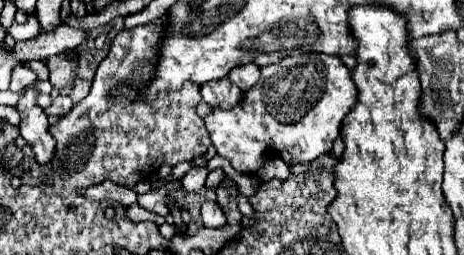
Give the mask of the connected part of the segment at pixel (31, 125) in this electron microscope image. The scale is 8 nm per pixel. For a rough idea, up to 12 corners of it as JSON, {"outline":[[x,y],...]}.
{"outline":[[34,87],[16,105],[20,137],[42,165],[52,159],[56,141],[48,117],[36,105]]}

